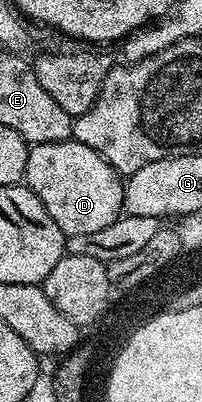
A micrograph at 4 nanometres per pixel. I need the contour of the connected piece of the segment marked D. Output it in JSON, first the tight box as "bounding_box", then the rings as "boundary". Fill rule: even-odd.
{"bounding_box":[23,138,125,237],"boundary":[[[74,138],[31,144],[23,182],[46,205],[46,213],[54,217],[54,225],[62,229],[65,237],[95,233],[124,211],[125,180],[90,145],[82,145]]]}

